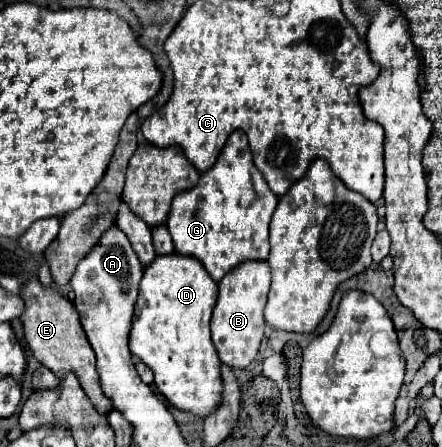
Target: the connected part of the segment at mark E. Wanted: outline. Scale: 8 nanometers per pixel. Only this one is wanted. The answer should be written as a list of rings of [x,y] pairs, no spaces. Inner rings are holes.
[[[30,277],[22,285],[20,297],[24,301],[24,311],[22,311],[22,319],[20,321],[22,321],[22,327],[24,327],[26,343],[30,345],[34,357],[42,365],[50,367],[58,379],[64,377],[66,373],[74,371],[78,375],[78,379],[82,383],[82,389],[86,391],[88,399],[96,405],[98,413],[100,415],[108,415],[112,411],[112,401],[106,399],[106,395],[100,389],[94,349],[90,349],[90,343],[86,341],[86,333],[82,329],[78,311],[74,309],[70,299],[66,299],[58,289],[42,287],[38,277]]]

